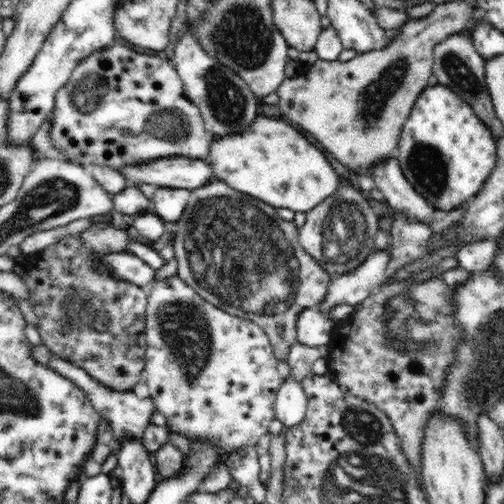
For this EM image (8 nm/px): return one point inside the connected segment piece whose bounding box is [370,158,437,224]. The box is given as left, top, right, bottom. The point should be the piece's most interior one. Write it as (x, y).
(388, 177)

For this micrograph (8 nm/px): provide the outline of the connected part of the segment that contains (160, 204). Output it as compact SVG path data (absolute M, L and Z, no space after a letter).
M158 187L154 192L151 206L162 220L176 222L184 212L192 191L185 188Z

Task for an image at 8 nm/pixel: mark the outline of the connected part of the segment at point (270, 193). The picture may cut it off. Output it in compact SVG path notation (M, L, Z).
M256 115L246 130L236 134L213 137L207 158L214 171L214 178L228 183L232 189L249 194L274 208L289 208L294 212L308 212L324 201L336 189L341 175L336 174L326 156L312 145L305 135L301 135L283 117L274 119Z

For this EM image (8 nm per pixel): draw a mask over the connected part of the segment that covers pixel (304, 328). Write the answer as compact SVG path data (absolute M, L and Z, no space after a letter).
M320 308L304 309L297 318L297 341L312 347L328 345L335 324Z

